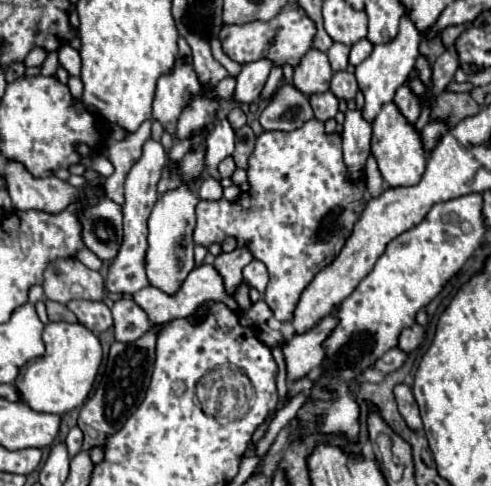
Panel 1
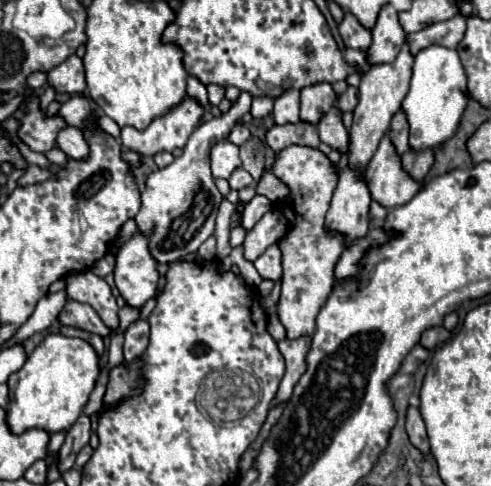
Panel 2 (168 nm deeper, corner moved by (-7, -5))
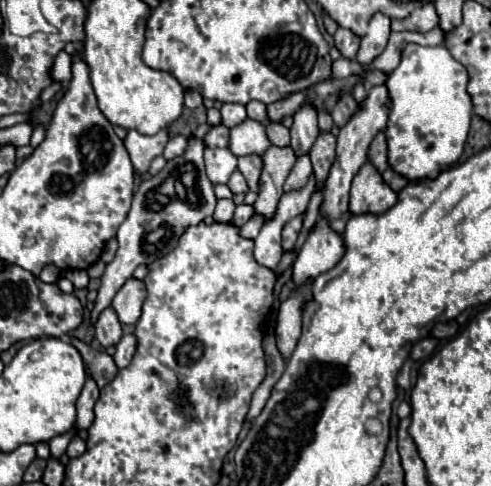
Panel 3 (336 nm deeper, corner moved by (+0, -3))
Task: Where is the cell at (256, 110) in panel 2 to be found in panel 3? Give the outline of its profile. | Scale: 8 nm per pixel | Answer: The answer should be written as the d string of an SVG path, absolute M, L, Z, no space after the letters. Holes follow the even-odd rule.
M225 103L221 107L221 115L223 115L223 123L227 127L233 127L233 125L239 125L241 121L247 119L247 109L241 103Z

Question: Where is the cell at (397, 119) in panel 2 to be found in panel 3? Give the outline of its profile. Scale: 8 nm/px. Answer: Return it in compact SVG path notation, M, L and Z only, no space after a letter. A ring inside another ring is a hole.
M385 131L375 135L371 147L369 147L369 161L383 173L387 169L387 141L385 141Z

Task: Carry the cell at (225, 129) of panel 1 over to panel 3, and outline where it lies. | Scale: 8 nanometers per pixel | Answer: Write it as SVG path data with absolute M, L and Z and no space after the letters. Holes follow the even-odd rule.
M205 149L205 167L207 167L207 177L213 185L217 183L227 183L229 175L237 169L237 157L229 153L229 149Z

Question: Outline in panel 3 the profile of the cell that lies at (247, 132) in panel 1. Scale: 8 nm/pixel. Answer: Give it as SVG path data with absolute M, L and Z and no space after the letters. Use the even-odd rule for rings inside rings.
M245 155L239 157L239 171L243 173L243 177L247 179L247 185L251 191L257 191L257 183L259 183L259 173L261 173L261 157L259 155Z

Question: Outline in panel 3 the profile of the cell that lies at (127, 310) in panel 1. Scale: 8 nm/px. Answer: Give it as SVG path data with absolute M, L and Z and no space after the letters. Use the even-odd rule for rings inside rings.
M123 335L121 341L117 343L115 355L113 355L113 359L115 359L115 363L117 363L119 369L123 369L123 367L129 365L135 349L137 349L137 337L135 335Z

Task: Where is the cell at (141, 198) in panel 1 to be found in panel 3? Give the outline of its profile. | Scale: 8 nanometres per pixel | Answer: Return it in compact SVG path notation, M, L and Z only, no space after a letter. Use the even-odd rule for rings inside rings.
M129 277L125 285L117 291L117 297L113 297L113 309L117 311L117 317L121 323L135 323L141 315L141 305L145 301L145 283Z

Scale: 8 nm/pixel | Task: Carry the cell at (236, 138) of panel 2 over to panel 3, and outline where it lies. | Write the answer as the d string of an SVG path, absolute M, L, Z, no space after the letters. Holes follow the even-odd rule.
M217 125L203 137L207 147L227 147L229 145L229 127Z

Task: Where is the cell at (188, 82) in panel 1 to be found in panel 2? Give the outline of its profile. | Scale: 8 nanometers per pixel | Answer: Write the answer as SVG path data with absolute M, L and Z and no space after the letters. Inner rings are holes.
M186 97L178 107L154 119L152 125L144 131L138 131L134 127L124 127L120 141L126 149L136 151L142 157L154 157L156 153L184 147L188 135L192 135L194 127L202 119L202 113L204 107L200 107L194 99Z

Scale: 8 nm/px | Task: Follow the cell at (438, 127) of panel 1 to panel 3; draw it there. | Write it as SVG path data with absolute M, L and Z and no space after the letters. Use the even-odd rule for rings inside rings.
M387 167L387 171L383 173L383 179L385 179L385 183L387 183L393 191L397 191L397 193L409 183L409 181L405 181L405 177L401 177L399 173L393 173L393 169L389 169L389 167Z

